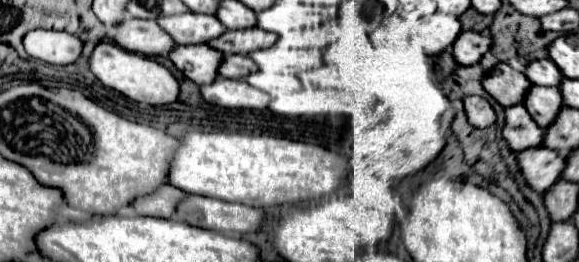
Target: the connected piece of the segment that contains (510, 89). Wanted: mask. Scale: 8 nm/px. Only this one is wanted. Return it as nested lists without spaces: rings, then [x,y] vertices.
[[[494,66],[490,74],[486,74],[486,78],[482,80],[484,92],[502,106],[520,104],[530,86],[532,84],[526,80],[526,76],[512,70],[510,66]]]

